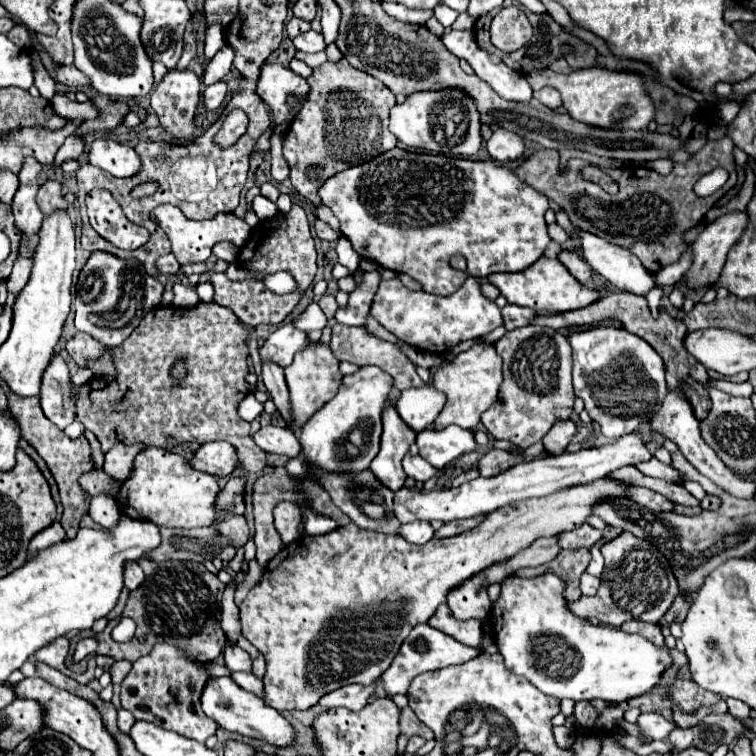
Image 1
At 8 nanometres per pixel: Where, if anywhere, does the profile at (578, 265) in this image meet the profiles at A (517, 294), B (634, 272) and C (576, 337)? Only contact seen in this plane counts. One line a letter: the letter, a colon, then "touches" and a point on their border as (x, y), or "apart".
A: touches (570, 272)
B: touches (587, 264)
C: apart

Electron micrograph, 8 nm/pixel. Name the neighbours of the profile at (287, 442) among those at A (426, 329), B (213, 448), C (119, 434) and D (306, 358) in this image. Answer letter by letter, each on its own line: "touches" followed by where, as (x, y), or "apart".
A: apart
B: apart
C: touches (258, 445)
D: touches (290, 429)

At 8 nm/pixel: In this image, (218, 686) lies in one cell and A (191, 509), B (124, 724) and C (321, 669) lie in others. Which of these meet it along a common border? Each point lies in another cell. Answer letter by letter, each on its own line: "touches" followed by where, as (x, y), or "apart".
A: apart
B: apart
C: touches (272, 706)

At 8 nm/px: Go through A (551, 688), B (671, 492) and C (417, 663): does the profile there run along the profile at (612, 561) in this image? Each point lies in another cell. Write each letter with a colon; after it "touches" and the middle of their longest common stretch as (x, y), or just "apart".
A: touches (574, 613)
B: apart
C: apart

